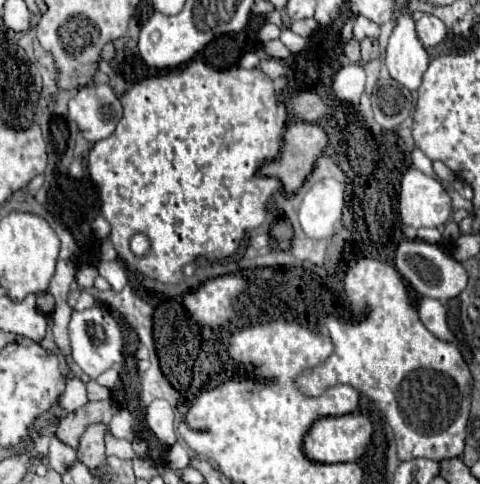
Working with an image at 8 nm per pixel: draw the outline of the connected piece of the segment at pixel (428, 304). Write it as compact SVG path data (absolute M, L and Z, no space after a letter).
M423 297L423 299L419 301L419 317L421 317L421 323L423 323L435 337L439 337L439 339L443 339L443 341L449 341L449 343L455 341L453 333L451 333L449 327L447 327L447 311L445 311L445 307L441 305L441 301Z

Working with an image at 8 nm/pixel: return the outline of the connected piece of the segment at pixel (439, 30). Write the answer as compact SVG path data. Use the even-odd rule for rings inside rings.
M421 15L417 21L415 21L415 29L417 29L417 37L421 39L421 43L425 47L435 47L439 45L445 35L447 35L447 27L441 19L437 19L435 15Z

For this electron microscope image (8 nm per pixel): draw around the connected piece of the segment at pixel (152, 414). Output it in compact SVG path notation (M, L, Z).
M157 399L147 409L147 425L163 443L175 443L175 425L173 425L173 409L167 401Z

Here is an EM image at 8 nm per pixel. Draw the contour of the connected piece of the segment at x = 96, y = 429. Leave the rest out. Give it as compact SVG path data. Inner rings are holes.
M91 423L85 427L85 431L79 439L79 447L77 447L77 459L83 465L87 465L87 467L107 465L105 433L107 433L105 423Z

